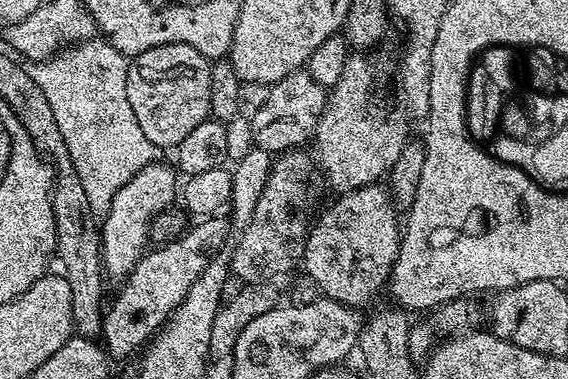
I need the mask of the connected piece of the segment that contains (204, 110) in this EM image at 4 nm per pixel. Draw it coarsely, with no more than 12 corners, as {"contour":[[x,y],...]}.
{"contour":[[186,45],[132,58],[127,99],[172,150],[210,120],[210,58]]}

